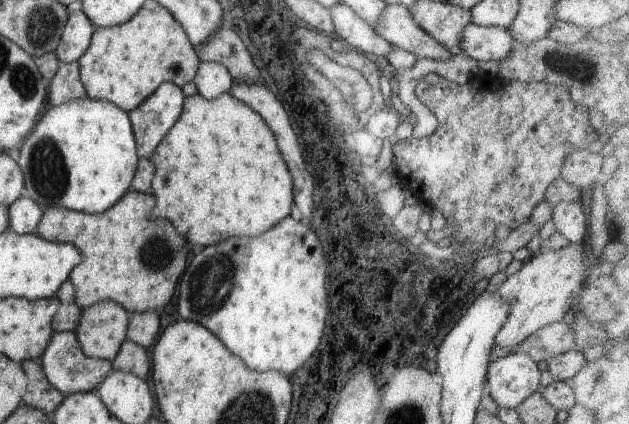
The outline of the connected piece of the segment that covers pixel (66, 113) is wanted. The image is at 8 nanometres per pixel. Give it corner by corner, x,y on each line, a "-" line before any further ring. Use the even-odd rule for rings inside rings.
87,96
60,105
49,104
17,154
25,179
23,197
34,200
42,209
61,206
87,214
109,210
131,190
140,159
127,112
111,102

